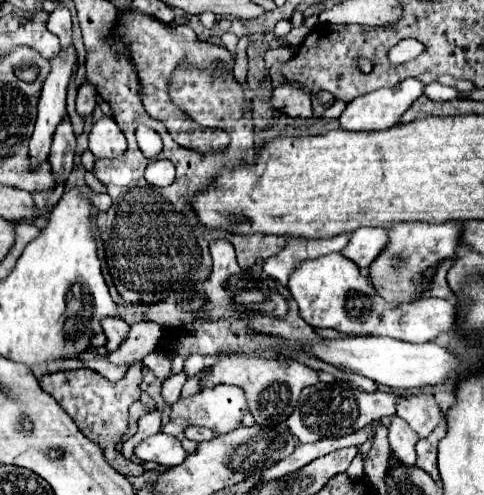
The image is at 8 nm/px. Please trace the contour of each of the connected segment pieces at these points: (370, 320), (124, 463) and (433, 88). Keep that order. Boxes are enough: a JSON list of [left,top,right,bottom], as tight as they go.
[[288,253,456,343],[40,363,144,477],[424,83,460,101]]

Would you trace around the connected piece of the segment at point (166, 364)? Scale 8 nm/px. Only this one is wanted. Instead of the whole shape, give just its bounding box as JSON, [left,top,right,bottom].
[148,351,172,379]

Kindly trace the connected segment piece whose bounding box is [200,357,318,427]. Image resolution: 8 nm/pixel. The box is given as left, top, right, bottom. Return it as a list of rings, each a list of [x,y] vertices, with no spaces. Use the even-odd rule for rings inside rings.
[[[218,357],[212,367],[206,369],[200,381],[200,389],[212,389],[216,385],[236,385],[246,393],[246,403],[256,425],[276,427],[284,423],[300,397],[304,387],[316,385],[318,375],[304,363],[296,359],[258,359],[258,357]]]

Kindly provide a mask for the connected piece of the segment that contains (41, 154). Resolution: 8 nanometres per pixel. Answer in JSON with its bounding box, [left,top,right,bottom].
[30,45,76,169]

